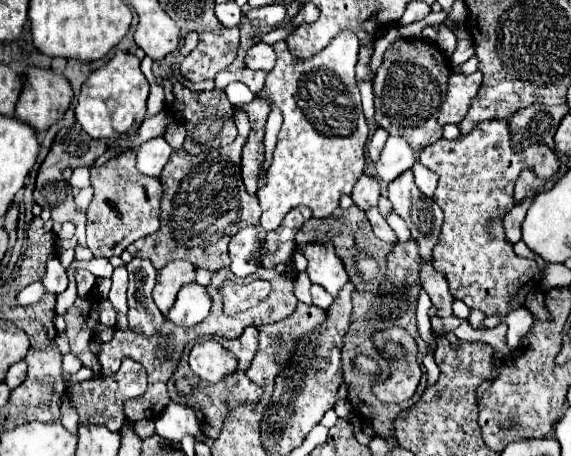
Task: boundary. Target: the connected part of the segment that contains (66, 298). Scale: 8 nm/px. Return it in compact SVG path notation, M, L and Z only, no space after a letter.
M69 267L67 269L67 273L69 273L69 287L67 287L67 291L65 293L61 293L61 295L57 295L57 315L65 315L67 311L69 311L69 307L75 303L75 299L77 299L77 289L75 289L75 277L73 277L73 269Z

